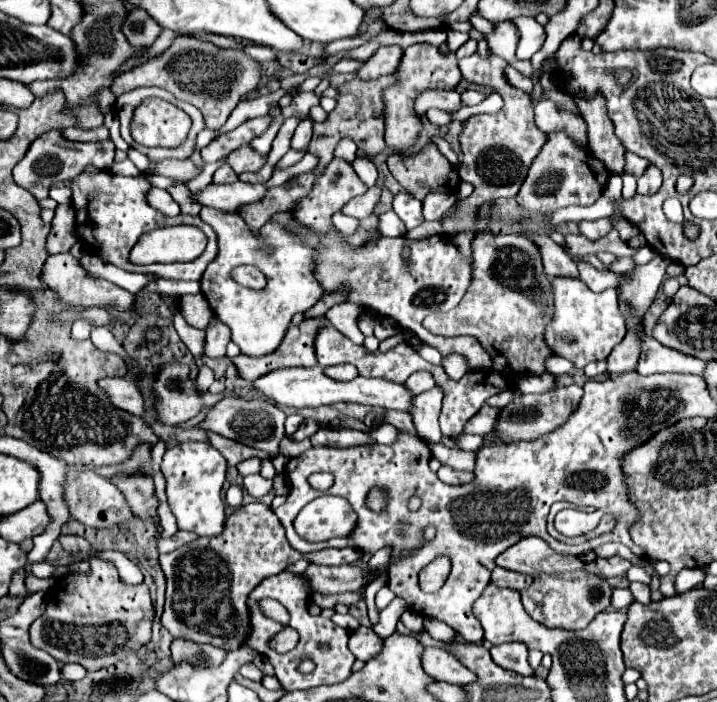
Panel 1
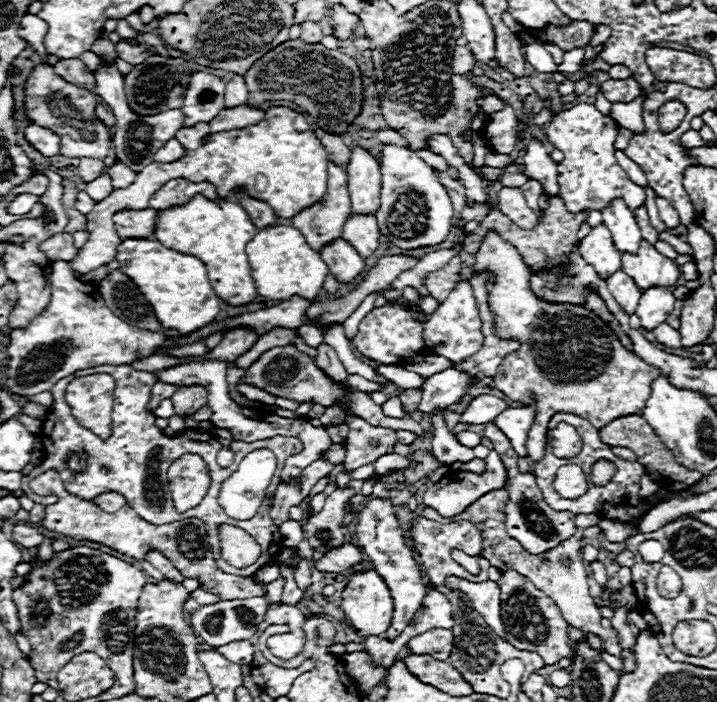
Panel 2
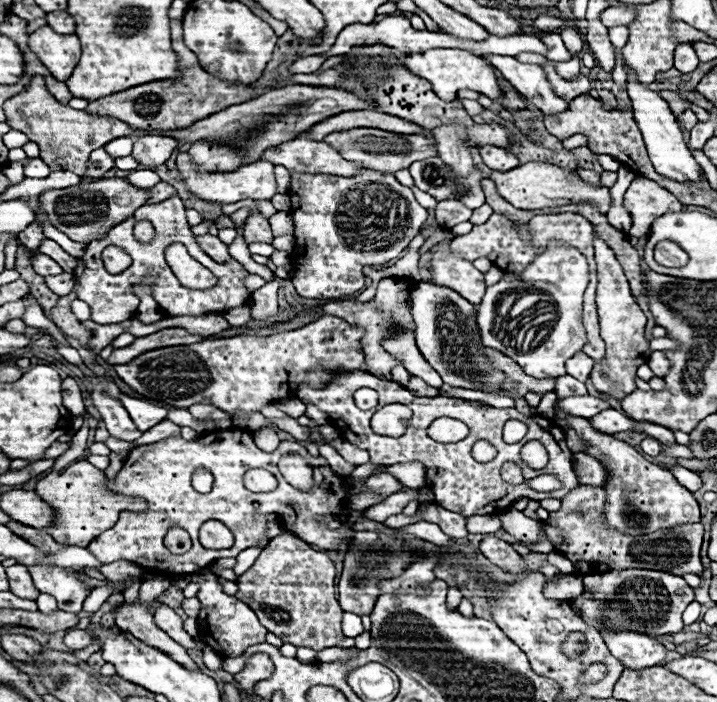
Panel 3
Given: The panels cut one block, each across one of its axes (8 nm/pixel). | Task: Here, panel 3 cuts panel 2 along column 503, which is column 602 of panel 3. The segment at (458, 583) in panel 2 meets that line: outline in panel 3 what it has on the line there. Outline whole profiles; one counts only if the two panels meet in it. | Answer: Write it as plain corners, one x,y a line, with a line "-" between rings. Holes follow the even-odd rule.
604,626
602,636
610,652
622,660
626,668
648,668
650,664
660,664
668,652
656,638
634,630
612,630

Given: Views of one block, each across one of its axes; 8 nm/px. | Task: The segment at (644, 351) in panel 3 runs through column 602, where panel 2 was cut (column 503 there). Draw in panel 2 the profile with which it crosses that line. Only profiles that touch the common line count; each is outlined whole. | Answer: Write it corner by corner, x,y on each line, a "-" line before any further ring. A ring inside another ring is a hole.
490,232
480,246
482,256
476,258
476,270
488,268
494,274
494,280
486,284
488,290
488,304
490,312
494,316
494,334
498,338
514,338
520,342
520,348
512,354
506,354
502,364
498,366
496,374
492,376
494,386
504,392
510,400
530,404
532,396
536,398
536,418
528,430
526,438
526,450
532,460
538,460
544,454
546,446
546,430
548,420
556,412
570,412
576,416
584,416
588,422
594,424
594,428
602,428
608,422
628,416
628,414
642,414
644,402
650,398
652,382
658,378
658,368
652,368
650,364
644,364
636,354
628,352
616,334
608,328
606,322
602,322
592,310
578,306
578,304
560,304
560,302
546,302
534,296
530,288
530,272
524,266
520,254
496,232

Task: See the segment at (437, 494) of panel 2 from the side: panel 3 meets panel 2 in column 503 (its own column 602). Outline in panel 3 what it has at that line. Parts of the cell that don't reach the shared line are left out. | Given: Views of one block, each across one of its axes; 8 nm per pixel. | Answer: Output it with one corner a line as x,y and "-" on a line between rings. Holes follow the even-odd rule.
578,452
574,454
576,460
576,472
578,472
578,480
580,484
588,484
588,486
606,486
608,482
608,468
594,456

